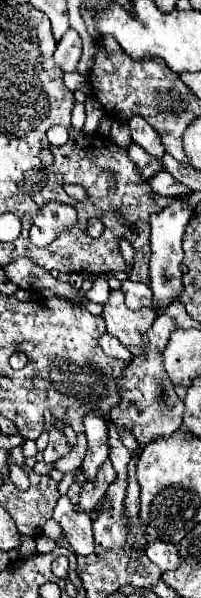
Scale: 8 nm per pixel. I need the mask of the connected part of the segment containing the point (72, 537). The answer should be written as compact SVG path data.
M61 496L55 510L53 520L59 522L71 550L79 556L89 556L93 552L93 532L91 532L91 516L85 512L77 512L67 496Z

